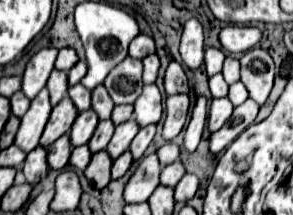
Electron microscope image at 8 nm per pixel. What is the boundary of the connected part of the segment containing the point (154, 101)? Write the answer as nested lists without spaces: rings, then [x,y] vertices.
[[[149,84],[143,88],[139,100],[135,102],[135,114],[133,118],[137,120],[139,126],[149,126],[149,124],[157,124],[163,116],[163,100],[161,100],[161,92],[155,84]]]

